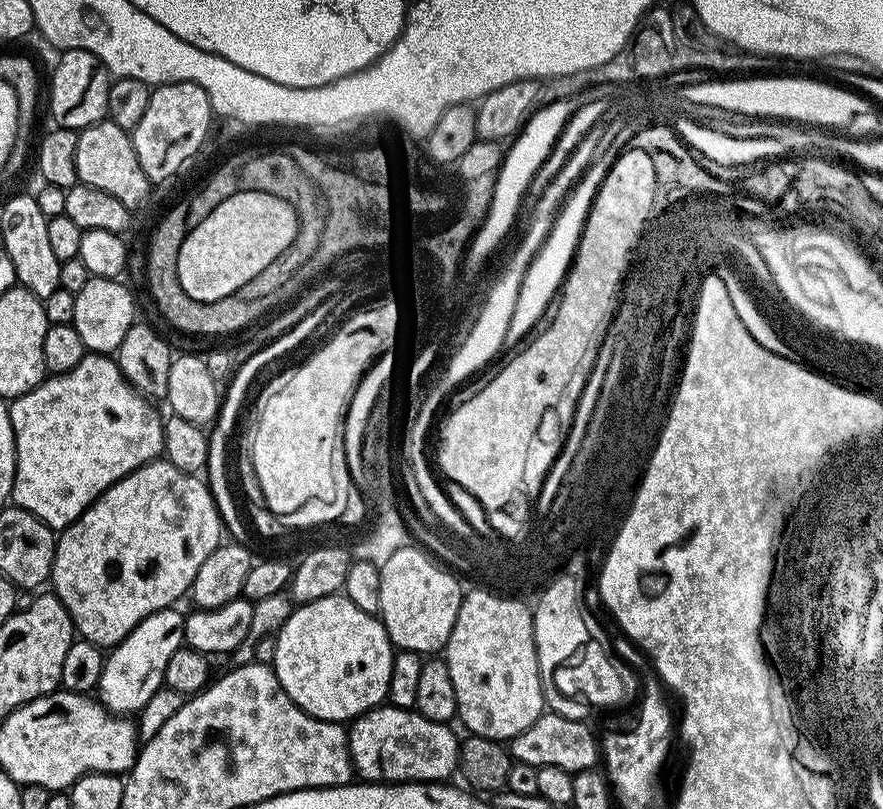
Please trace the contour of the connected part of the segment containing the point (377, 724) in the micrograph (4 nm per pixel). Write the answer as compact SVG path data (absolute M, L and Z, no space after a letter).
M371 708L347 725L355 775L377 784L431 784L449 779L460 763L460 740L448 724L439 724L411 708Z

